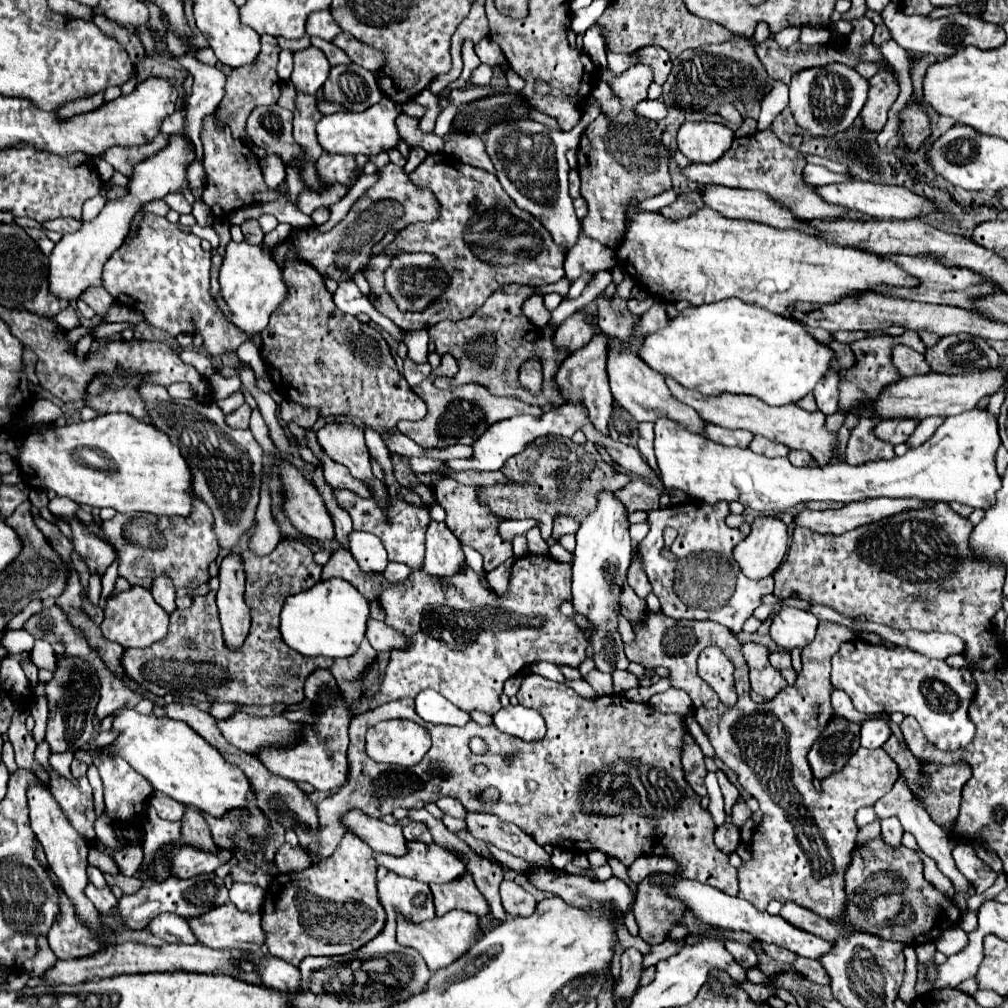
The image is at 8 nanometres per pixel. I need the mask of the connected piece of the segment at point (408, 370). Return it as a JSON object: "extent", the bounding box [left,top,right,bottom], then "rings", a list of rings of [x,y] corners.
{"extent":[403,357,431,386],"rings":[[[408,357],[403,363],[403,376],[410,386],[415,386],[419,381],[423,381],[423,377],[427,377],[431,373],[431,365],[429,363],[413,363]]]}

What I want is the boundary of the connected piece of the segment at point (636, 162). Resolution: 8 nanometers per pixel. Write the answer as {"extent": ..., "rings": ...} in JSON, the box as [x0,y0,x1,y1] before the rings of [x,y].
{"extent":[577,65,671,245],"rings":[[[635,65],[631,69],[627,69],[623,75],[615,77],[611,75],[607,69],[601,71],[599,75],[601,81],[605,81],[613,95],[619,97],[621,101],[621,111],[615,119],[607,119],[607,115],[599,115],[589,127],[587,131],[583,133],[581,137],[581,143],[579,143],[579,149],[577,149],[577,171],[581,175],[581,195],[583,199],[587,201],[589,205],[589,215],[583,219],[583,231],[603,243],[603,245],[611,245],[613,239],[617,239],[619,235],[623,235],[623,229],[625,229],[625,211],[627,211],[627,203],[629,201],[641,201],[641,199],[649,199],[649,197],[655,197],[655,195],[661,195],[663,191],[667,191],[671,187],[671,175],[669,175],[669,149],[663,145],[661,141],[661,135],[663,135],[663,129],[659,127],[657,121],[649,121],[641,115],[635,113],[635,105],[645,101],[647,99],[647,91],[649,91],[649,85],[653,83],[653,71],[649,65]]]}

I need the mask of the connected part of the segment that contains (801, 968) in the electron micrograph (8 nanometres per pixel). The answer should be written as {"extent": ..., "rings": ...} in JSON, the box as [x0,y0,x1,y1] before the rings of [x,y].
{"extent":[791,957,827,985],"rings":[[[799,957],[799,959],[793,961],[791,967],[793,967],[793,971],[797,975],[805,977],[807,981],[817,983],[817,985],[827,985],[827,973],[823,973],[823,969],[821,969],[817,959],[803,959],[803,957]]]}

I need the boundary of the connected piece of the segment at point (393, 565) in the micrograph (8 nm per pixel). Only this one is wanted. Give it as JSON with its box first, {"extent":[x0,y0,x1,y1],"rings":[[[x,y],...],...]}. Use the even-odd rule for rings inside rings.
{"extent":[383,562,411,584],"rings":[[[389,562],[383,574],[390,584],[395,584],[404,581],[411,574],[411,569],[403,563]]]}

